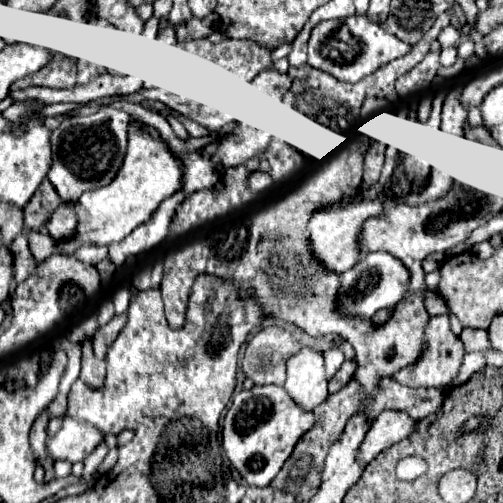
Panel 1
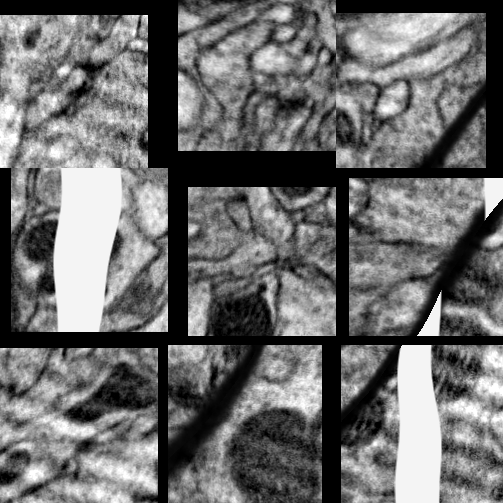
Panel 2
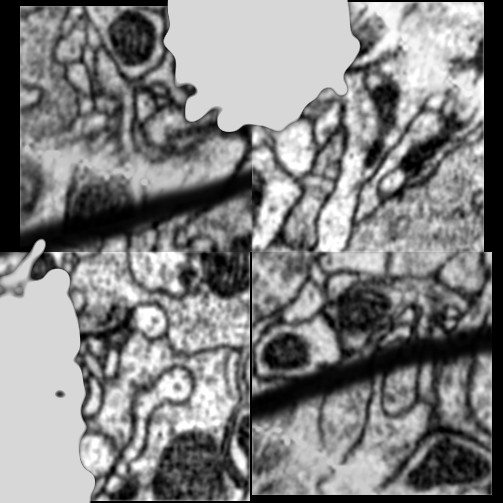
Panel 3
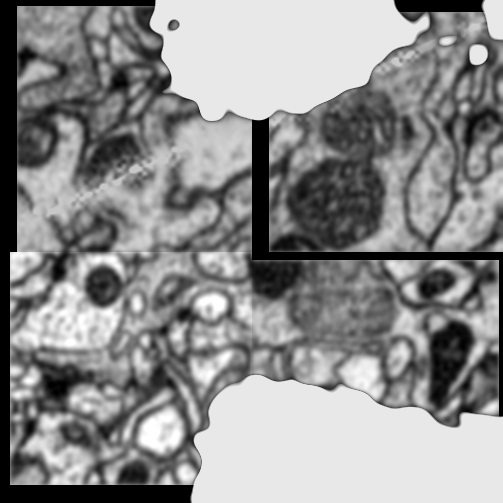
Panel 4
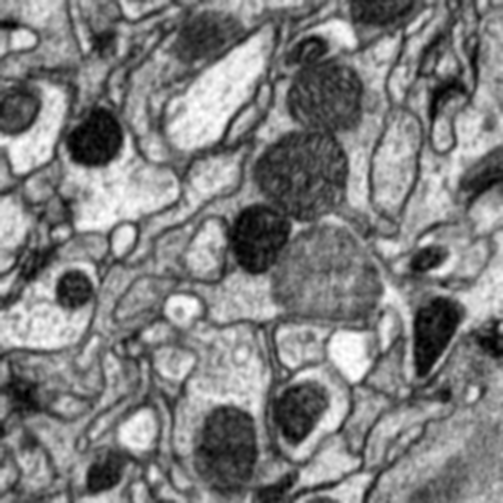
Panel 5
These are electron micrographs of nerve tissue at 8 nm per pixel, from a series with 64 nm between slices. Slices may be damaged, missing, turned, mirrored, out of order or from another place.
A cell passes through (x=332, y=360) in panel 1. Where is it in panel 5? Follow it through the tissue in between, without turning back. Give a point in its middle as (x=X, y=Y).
(x=388, y=330)

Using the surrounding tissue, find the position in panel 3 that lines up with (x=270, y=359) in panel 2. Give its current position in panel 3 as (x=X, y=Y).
(x=167, y=377)

